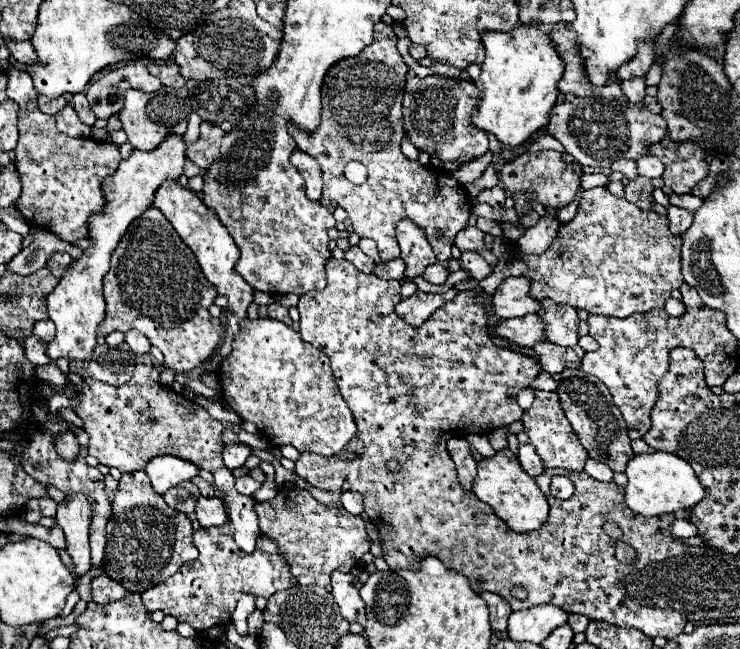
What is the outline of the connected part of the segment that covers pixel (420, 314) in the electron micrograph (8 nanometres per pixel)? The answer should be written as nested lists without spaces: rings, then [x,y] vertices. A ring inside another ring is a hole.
[[[452,288],[448,294],[444,294],[444,296],[440,296],[440,294],[416,292],[414,296],[402,300],[402,302],[398,304],[396,312],[398,312],[398,316],[400,316],[406,324],[418,328],[418,326],[422,326],[422,324],[426,322],[426,318],[432,316],[434,310],[438,310],[442,304],[446,304],[446,302],[452,300],[454,296],[456,296],[456,290],[454,290],[454,288]]]

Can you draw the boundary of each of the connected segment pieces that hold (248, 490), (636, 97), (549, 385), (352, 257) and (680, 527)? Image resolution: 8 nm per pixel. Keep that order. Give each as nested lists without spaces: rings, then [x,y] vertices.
[[[242,476],[242,478],[236,480],[236,488],[238,488],[238,492],[242,492],[242,494],[254,494],[260,486],[262,486],[262,484],[256,482],[256,480],[252,480],[250,476]]]
[[[634,78],[634,80],[622,80],[620,82],[620,88],[624,92],[624,96],[630,100],[630,102],[642,102],[644,100],[644,90],[646,90],[646,84],[644,84],[644,78]]]
[[[540,372],[540,376],[536,376],[536,380],[528,388],[534,388],[534,390],[556,390],[558,380],[562,380],[561,374]]]
[[[352,246],[352,248],[346,252],[346,260],[352,262],[360,272],[374,274],[374,266],[376,266],[376,262],[374,262],[370,256],[366,256],[358,246]]]
[[[678,519],[671,525],[671,533],[676,537],[689,538],[697,535],[697,528],[685,519]]]

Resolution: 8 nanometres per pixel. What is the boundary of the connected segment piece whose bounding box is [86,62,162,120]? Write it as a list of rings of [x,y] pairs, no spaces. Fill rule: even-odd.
[[[130,62],[106,72],[102,78],[96,78],[86,90],[86,98],[96,118],[108,120],[110,116],[118,116],[118,112],[114,112],[114,102],[124,102],[124,92],[128,88],[156,92],[158,88],[162,88],[162,82],[152,76],[142,62]]]

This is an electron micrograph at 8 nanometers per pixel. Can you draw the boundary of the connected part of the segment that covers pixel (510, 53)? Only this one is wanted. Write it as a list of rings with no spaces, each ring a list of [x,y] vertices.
[[[522,24],[510,32],[486,32],[482,42],[486,60],[482,64],[482,74],[474,82],[480,90],[474,126],[494,134],[506,148],[516,148],[534,132],[546,128],[550,110],[556,104],[564,64],[548,34],[540,32],[536,26]]]

